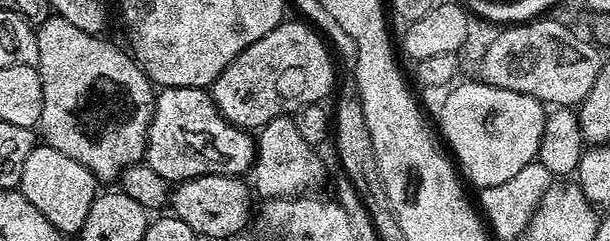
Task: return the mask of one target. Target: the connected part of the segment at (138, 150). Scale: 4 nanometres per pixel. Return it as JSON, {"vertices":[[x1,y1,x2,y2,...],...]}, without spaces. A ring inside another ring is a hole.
{"vertices":[[57,16,44,19,37,27,36,33,38,35,38,47,40,48,40,60,37,67,44,88,44,108,42,109,40,134,42,130,43,136,46,137,43,138,45,145,56,148,56,152,64,152,64,156,72,156,72,160,76,160,76,164,84,164,84,168,88,168,88,172,92,172,99,183,110,182,113,178,114,181,121,179,124,170,130,166,139,165,146,157,146,128,150,124,150,117,154,114,155,87,133,57,123,47,122,51,120,47,113,46,106,39,106,36,84,32,83,29,76,28,75,24,70,24,68,20]]}

